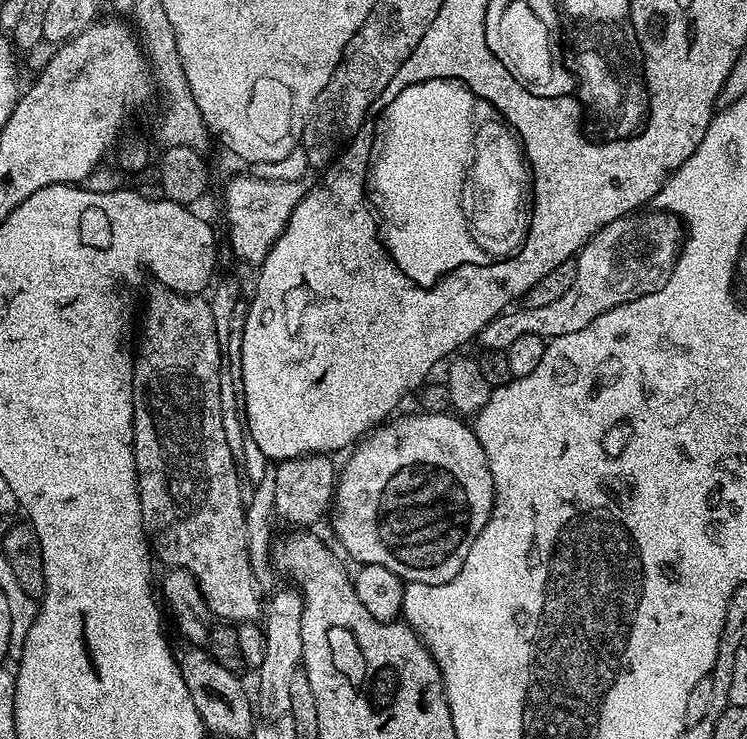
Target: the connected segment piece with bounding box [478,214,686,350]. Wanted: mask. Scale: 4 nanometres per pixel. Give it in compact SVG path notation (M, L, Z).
M633 214L623 216L614 222L610 222L605 228L600 228L584 244L584 247L576 253L576 273L574 274L574 286L558 298L558 302L550 302L550 306L538 306L520 312L516 310L505 310L496 316L490 323L480 331L478 337L479 347L484 350L506 350L517 340L522 338L522 334L534 334L551 338L562 334L574 334L574 330L582 330L594 322L602 314L614 310L620 304L625 304L631 300L637 300L640 296L645 296L651 292L662 290L674 270L677 258L680 257L682 241L686 232L681 221L668 214L656 214L660 216L640 216L644 214Z

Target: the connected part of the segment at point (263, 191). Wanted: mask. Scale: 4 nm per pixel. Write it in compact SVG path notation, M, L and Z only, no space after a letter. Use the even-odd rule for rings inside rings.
M236 176L224 188L224 220L228 223L228 244L244 264L264 263L269 248L283 234L290 216L302 202L306 184L300 180L263 180L260 176Z

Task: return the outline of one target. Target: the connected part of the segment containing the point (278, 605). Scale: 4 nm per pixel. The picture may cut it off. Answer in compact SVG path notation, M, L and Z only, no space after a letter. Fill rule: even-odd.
M299 591L276 592L267 597L266 607L262 612L264 629L264 657L258 669L260 689L254 692L254 700L260 712L269 721L278 720L290 713L290 678L294 678L294 670L302 667L302 610L304 598Z

